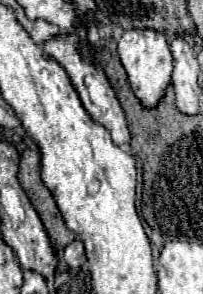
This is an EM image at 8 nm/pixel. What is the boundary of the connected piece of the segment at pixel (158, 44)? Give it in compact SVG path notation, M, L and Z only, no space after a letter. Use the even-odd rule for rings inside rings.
M130 29L118 41L118 55L128 73L128 81L132 79L132 91L140 99L144 107L156 107L164 97L164 91L170 83L172 73L172 55L166 37L154 29Z

